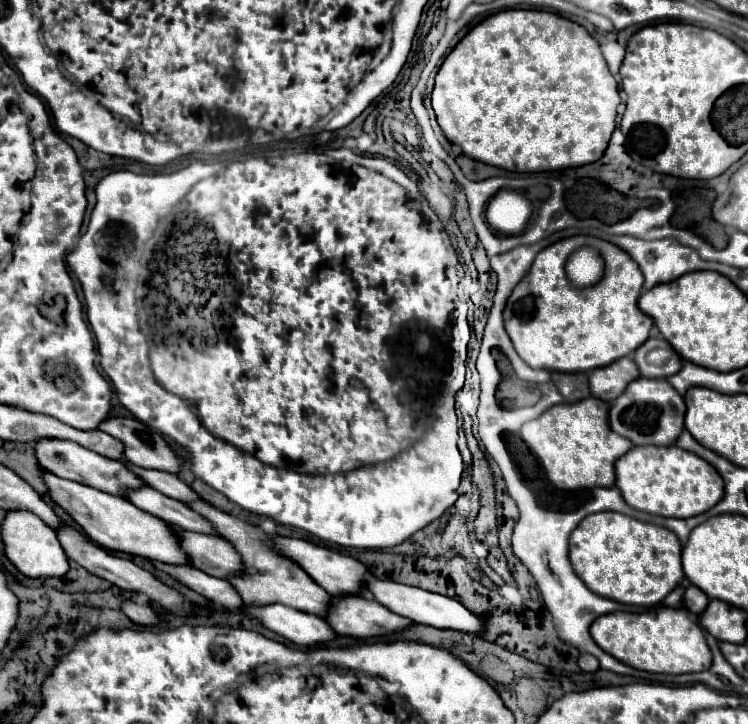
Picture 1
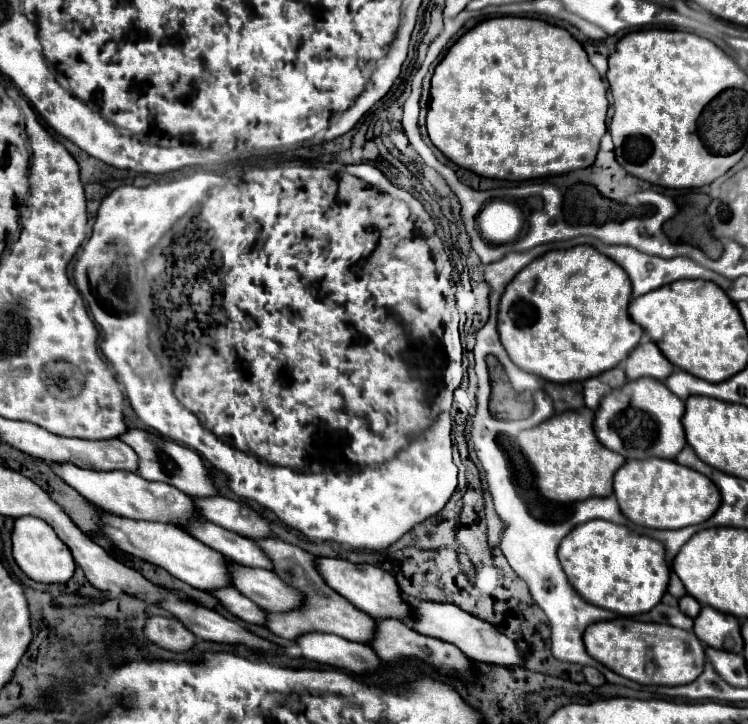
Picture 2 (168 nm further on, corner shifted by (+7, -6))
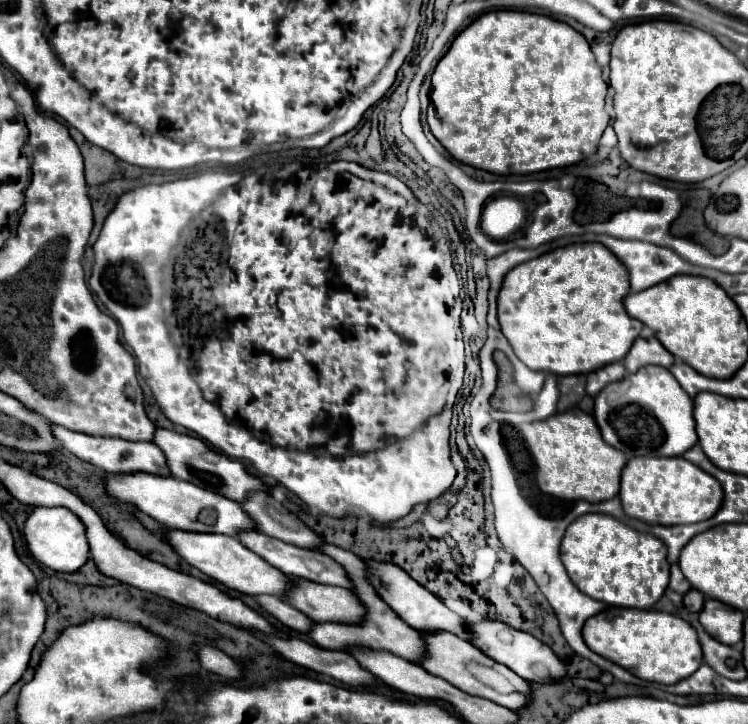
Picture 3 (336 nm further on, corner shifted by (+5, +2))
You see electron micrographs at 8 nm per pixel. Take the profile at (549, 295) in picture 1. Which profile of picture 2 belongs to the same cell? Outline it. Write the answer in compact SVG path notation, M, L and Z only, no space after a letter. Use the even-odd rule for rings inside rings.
M592 246L550 250L522 268L506 286L498 306L498 334L510 360L530 374L550 382L586 380L618 366L638 344L642 328L628 318L632 288L628 274Z

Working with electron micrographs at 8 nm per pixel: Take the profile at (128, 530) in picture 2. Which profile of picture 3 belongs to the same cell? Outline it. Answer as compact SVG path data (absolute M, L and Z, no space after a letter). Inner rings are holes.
M166 530L168 544L174 548L174 552L186 560L190 566L198 568L206 576L214 578L216 582L238 590L242 594L276 594L282 596L286 588L290 586L290 578L270 566L266 560L244 548L234 536L222 536L222 534L204 534L204 532L186 532L186 530Z

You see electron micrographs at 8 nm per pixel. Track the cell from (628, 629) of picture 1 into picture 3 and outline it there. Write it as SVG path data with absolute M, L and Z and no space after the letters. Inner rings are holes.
M606 608L604 612L586 620L582 636L586 644L594 648L594 652L648 682L676 684L694 674L702 664L702 648L698 644L696 630L680 616L668 612Z

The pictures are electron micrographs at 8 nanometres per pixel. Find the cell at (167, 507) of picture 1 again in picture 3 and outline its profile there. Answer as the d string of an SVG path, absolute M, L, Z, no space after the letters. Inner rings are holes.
M244 530L244 532L240 532L240 534L238 534L238 540L240 540L246 548L250 548L254 554L258 554L260 558L264 558L268 564L272 564L274 568L278 568L280 572L284 572L286 576L298 576L298 578L314 580L314 582L318 582L318 584L332 584L332 586L350 588L350 584L346 584L346 574L342 572L342 568L338 568L338 564L334 564L334 560L330 560L328 556L322 556L320 552L286 544L286 542L282 542L282 540L270 538L270 536L266 536L266 534L256 532L256 530Z

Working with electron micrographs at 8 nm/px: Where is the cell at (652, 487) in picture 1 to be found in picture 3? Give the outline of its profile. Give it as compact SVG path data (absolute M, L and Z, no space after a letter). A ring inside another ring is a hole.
M638 456L632 458L622 470L620 492L622 508L628 516L662 526L692 524L714 516L722 504L722 484L714 480L708 472L690 464L684 458L664 458L664 456Z

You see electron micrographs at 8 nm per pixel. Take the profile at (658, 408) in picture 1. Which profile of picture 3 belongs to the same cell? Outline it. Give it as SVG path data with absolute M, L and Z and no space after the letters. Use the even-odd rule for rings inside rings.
M644 366L636 374L608 384L594 400L594 420L602 438L622 450L628 458L634 456L682 456L686 448L698 442L694 436L694 402L678 388L678 382L662 366Z

